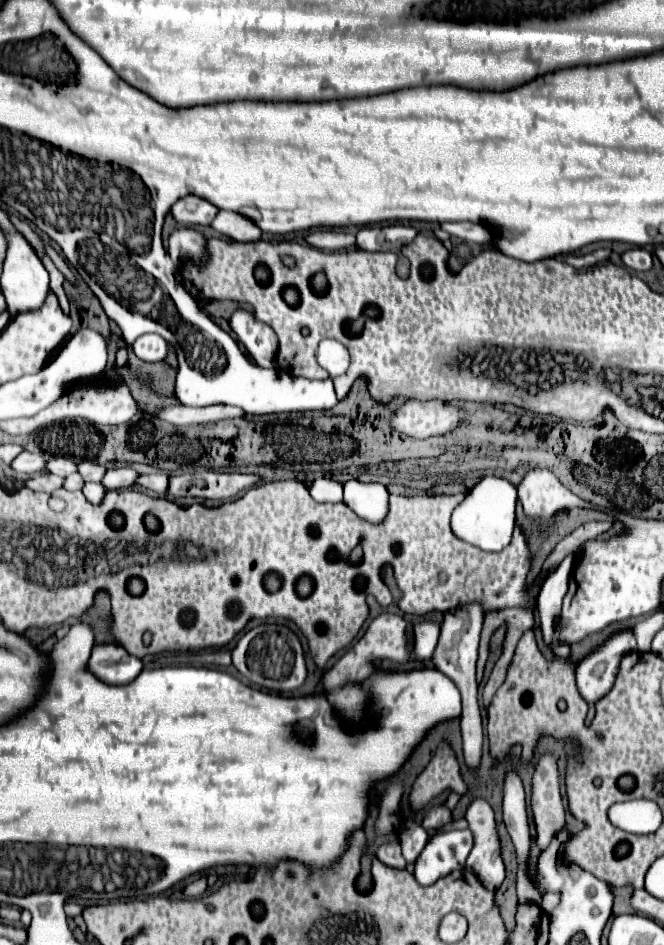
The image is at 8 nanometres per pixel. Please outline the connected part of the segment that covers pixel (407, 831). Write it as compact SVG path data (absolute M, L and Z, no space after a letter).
M404 822L404 832L400 832L400 844L402 844L402 854L408 864L414 864L416 858L420 856L422 848L428 842L428 832L416 824L416 822Z

